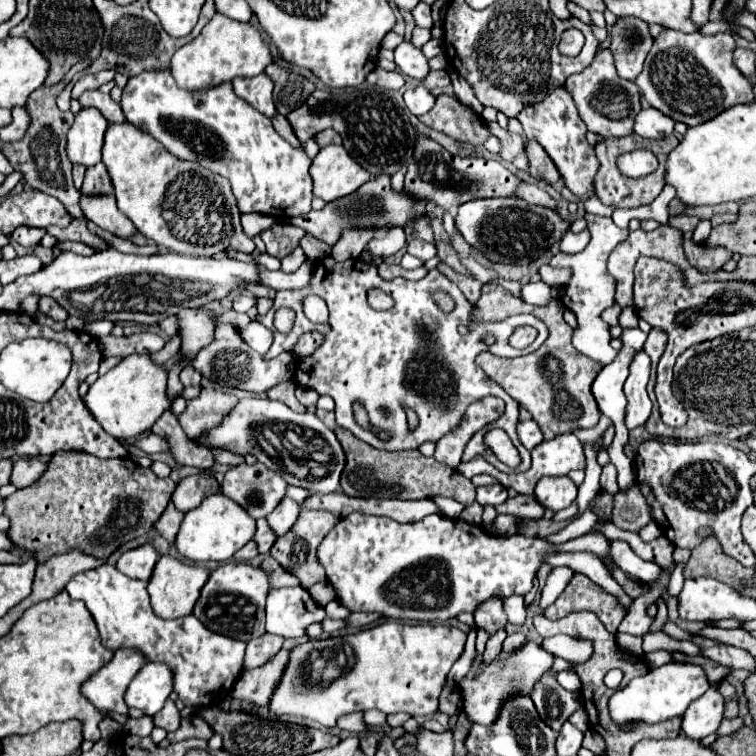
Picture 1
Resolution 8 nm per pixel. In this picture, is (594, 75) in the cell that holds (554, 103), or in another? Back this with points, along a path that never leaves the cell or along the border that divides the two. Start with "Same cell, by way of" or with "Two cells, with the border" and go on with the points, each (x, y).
Two cells, with the border (564, 86), (566, 91), (572, 96), (572, 99), (574, 99), (578, 113), (587, 127), (587, 132)

